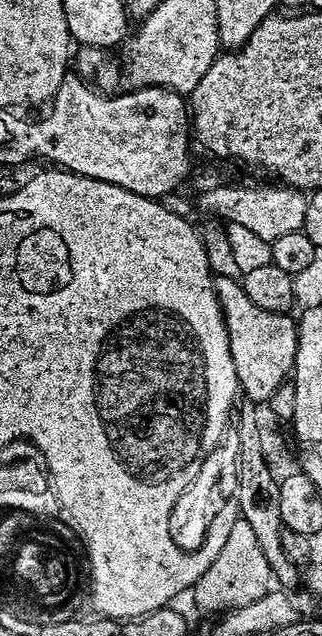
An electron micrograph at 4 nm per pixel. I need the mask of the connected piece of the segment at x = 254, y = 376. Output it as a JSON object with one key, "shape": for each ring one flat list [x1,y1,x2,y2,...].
{"shape":[[217,277,214,282,216,300,224,313,228,329,230,356,234,360,236,382,252,402,267,403,283,382,289,381,296,364,296,323,291,313,275,314,258,308,236,278]]}

